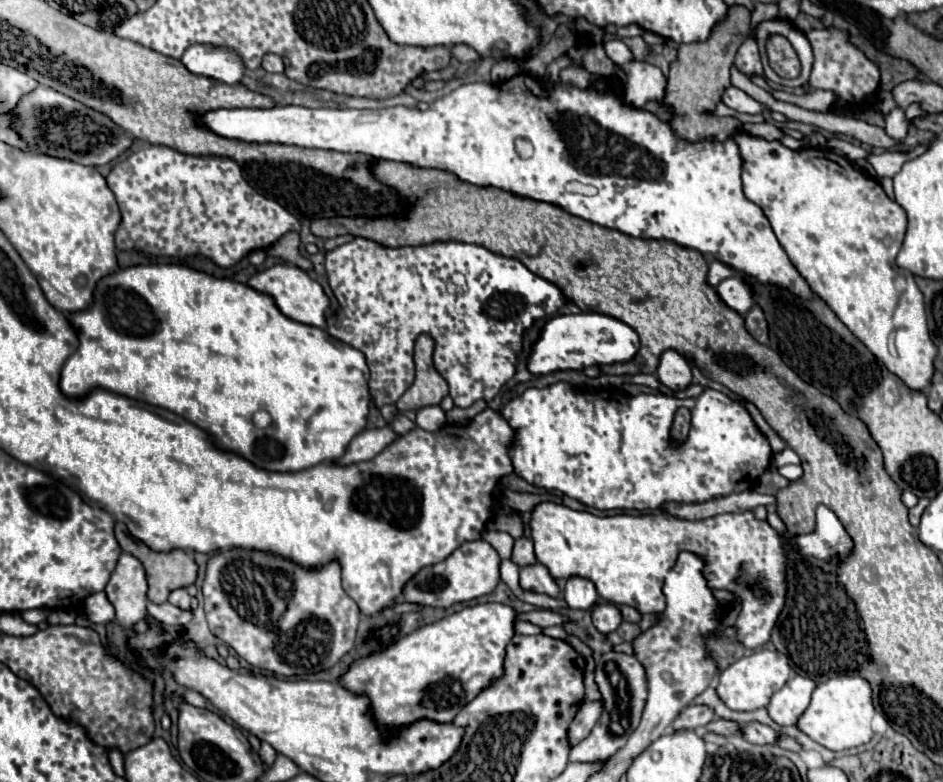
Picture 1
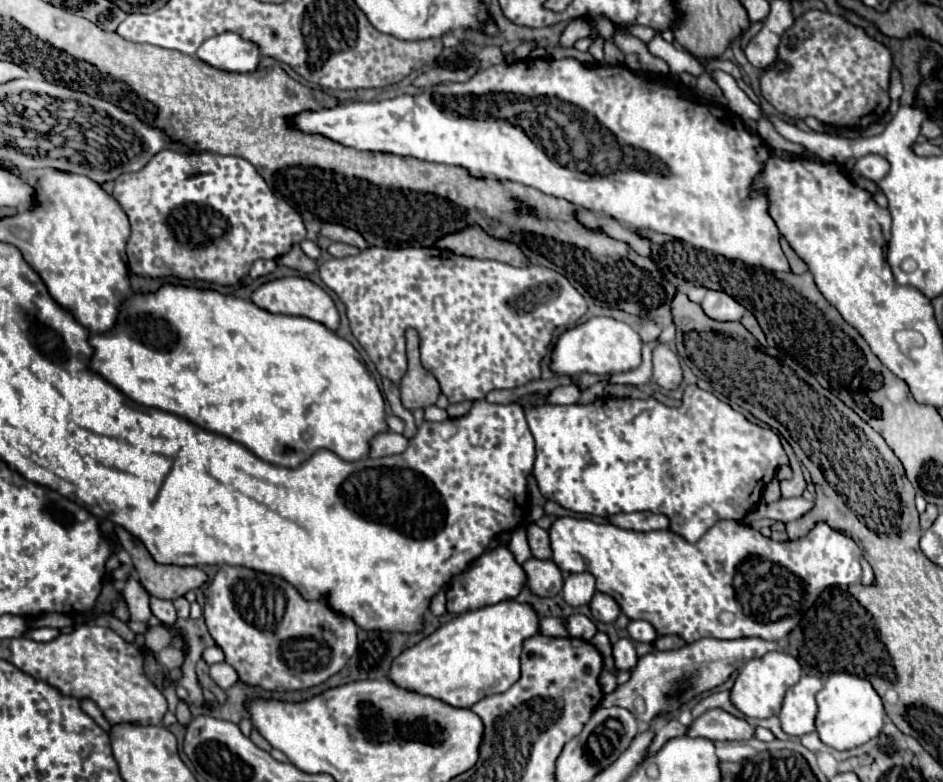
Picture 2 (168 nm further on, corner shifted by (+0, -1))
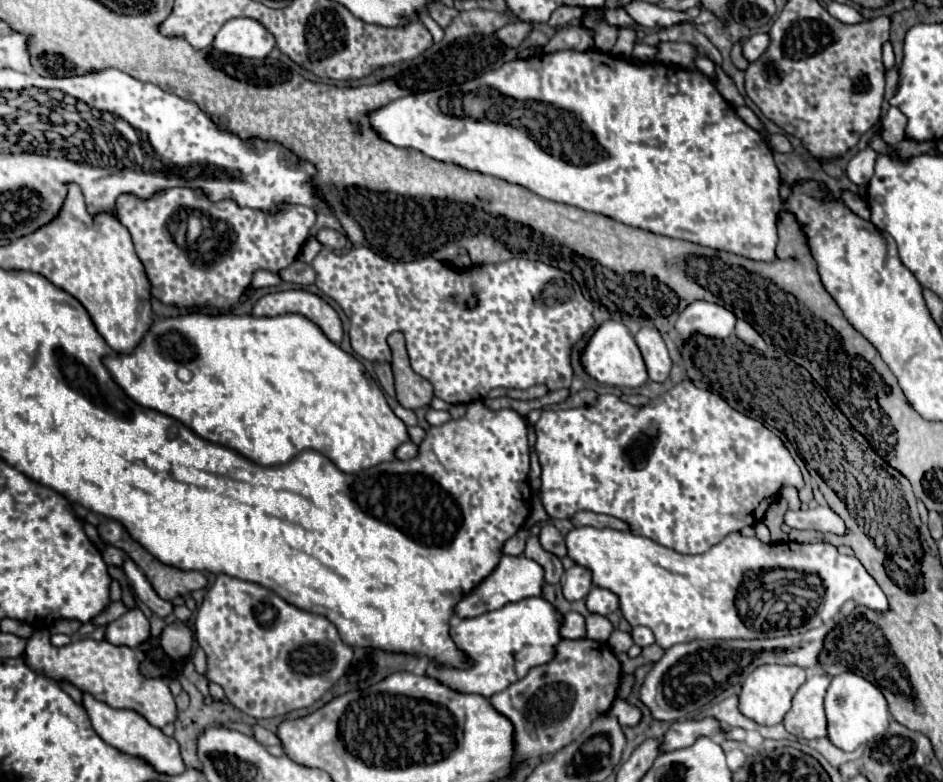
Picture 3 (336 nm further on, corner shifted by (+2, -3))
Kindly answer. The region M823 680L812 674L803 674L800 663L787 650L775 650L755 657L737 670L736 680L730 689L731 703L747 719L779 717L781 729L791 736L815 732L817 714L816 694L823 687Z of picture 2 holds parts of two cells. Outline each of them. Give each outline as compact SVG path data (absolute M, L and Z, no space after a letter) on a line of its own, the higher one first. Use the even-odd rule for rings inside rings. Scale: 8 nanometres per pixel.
M775 650L755 657L737 670L736 680L730 689L731 703L746 715L747 719L760 719L777 716L786 690L795 685L803 672L800 663L787 650Z
M801 674L799 681L786 690L777 713L784 733L791 736L814 734L817 714L815 698L822 689L823 682L812 674Z

